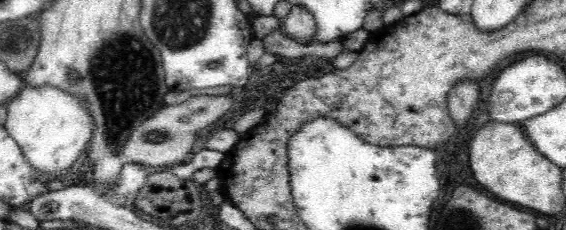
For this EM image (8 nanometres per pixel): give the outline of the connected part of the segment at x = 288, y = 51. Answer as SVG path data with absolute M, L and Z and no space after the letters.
M272 31L266 37L262 37L264 41L264 51L272 53L272 55L282 55L282 57L290 57L290 59L300 59L306 55L318 55L324 61L336 59L340 53L344 53L344 45L342 41L332 41L326 45L302 45L290 37L286 37L282 31Z

